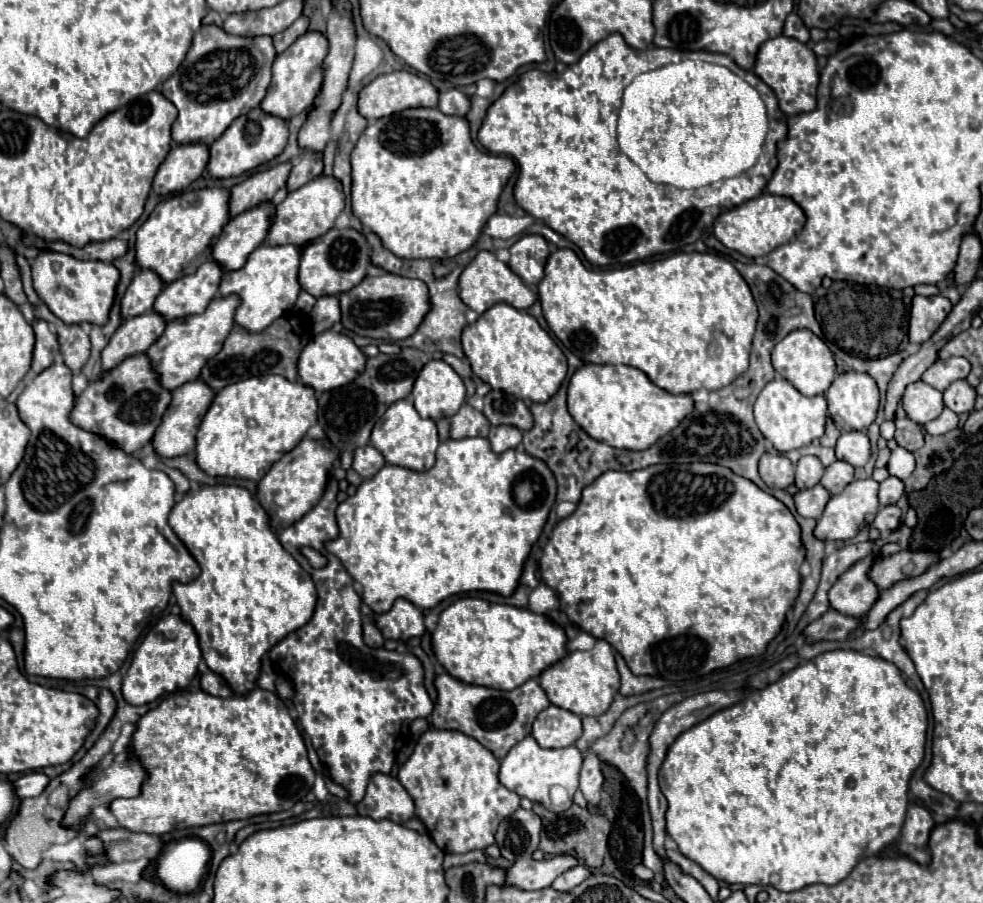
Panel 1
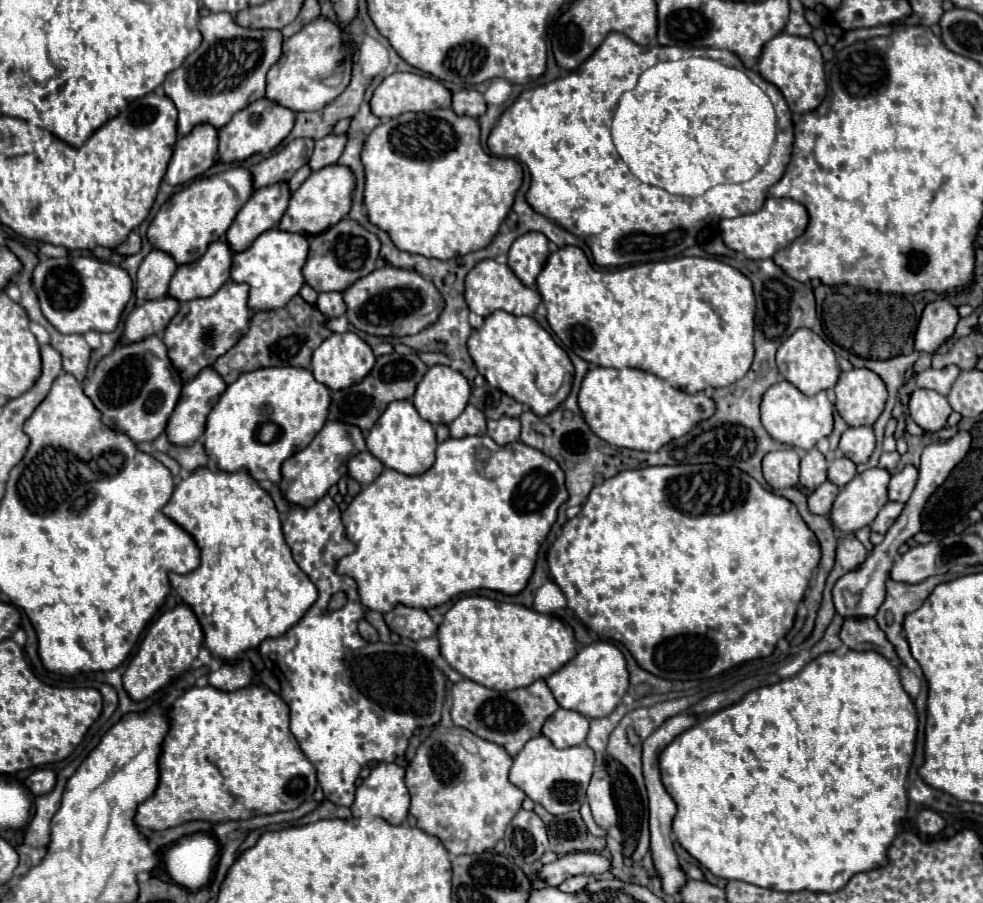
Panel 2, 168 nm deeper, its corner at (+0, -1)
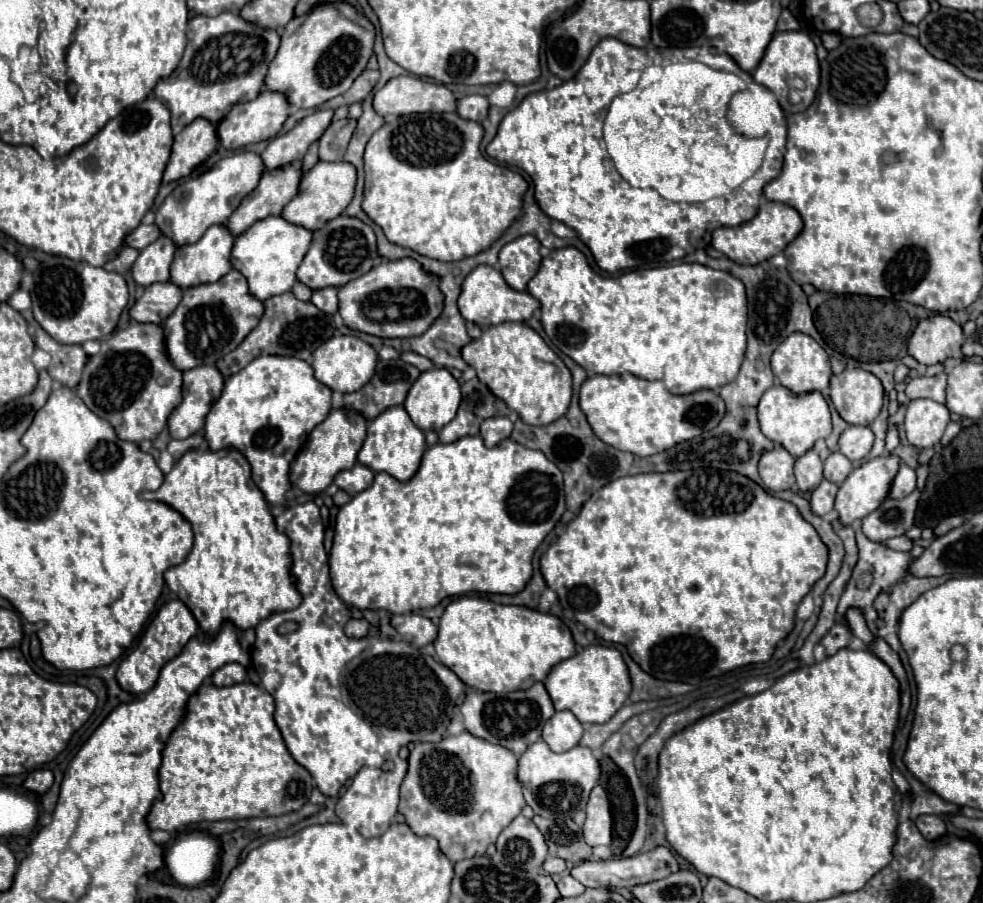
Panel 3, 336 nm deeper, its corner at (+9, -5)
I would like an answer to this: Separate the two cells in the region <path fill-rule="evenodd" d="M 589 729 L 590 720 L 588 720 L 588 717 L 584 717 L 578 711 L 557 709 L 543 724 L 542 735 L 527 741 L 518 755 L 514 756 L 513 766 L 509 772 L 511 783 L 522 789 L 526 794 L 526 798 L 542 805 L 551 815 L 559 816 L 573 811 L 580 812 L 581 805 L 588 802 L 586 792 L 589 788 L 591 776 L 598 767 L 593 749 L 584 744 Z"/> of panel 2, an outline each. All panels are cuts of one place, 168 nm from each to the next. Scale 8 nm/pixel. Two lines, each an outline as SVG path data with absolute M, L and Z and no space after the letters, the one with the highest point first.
M559 708L543 724L542 735L555 747L565 749L584 744L589 734L590 720L578 711Z
M540 735L527 741L518 755L514 756L509 779L525 792L526 798L542 805L551 815L559 816L580 812L581 805L588 802L586 792L597 767L595 753L587 744L559 749L547 737Z

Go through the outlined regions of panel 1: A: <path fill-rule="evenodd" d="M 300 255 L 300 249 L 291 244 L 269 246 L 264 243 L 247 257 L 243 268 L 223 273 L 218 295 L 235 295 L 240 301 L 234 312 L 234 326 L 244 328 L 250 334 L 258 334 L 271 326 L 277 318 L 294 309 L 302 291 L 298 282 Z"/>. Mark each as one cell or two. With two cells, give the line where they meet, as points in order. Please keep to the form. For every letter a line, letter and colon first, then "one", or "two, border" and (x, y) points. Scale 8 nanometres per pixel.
A: one

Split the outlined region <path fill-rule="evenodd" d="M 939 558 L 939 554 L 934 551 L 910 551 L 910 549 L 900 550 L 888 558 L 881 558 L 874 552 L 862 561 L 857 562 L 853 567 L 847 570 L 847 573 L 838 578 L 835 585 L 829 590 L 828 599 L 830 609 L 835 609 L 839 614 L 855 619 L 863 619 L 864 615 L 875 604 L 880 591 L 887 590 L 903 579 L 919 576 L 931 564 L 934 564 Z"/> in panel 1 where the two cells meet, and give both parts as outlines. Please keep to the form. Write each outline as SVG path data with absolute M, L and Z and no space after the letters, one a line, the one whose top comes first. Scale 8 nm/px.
M910 549L900 550L888 558L878 557L875 562L868 567L868 581L875 584L876 589L887 590L903 579L919 576L931 564L939 558L939 554L934 551L910 551Z
M872 553L838 578L828 593L830 609L855 619L863 619L867 615L880 594L880 590L867 577L868 567L878 557L878 553Z

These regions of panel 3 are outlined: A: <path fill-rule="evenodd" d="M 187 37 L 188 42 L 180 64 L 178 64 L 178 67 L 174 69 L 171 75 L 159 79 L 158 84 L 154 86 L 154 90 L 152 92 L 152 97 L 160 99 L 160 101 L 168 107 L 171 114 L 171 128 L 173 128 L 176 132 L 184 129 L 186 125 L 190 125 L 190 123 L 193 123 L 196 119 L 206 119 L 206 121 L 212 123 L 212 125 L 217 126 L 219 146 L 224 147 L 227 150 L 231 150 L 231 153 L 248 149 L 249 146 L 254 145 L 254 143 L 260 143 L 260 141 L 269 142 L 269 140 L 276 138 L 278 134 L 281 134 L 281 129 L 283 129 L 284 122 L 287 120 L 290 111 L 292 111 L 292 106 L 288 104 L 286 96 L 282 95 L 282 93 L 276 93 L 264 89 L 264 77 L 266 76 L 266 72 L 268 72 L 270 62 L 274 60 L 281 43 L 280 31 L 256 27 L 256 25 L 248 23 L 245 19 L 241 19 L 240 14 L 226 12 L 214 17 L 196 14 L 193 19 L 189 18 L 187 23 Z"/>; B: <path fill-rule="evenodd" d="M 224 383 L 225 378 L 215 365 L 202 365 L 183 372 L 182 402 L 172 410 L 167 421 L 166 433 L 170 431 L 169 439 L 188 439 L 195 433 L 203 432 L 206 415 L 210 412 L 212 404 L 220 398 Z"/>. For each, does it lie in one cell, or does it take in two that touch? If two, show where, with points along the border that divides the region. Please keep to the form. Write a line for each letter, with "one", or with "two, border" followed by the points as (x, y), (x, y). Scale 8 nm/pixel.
A: two, border (264, 89), (253, 99), (236, 103), (217, 126)
B: one

